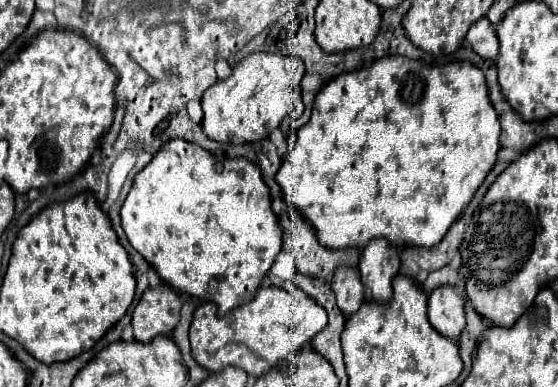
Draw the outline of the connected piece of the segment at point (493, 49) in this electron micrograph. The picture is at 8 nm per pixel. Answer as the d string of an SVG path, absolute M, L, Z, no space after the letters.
M479 19L471 25L467 33L467 41L471 43L473 51L485 59L495 61L499 55L499 39L495 33L495 27L489 23L489 19Z

